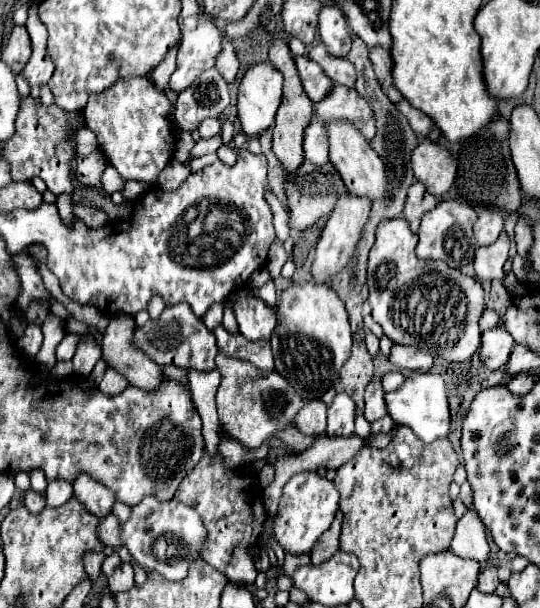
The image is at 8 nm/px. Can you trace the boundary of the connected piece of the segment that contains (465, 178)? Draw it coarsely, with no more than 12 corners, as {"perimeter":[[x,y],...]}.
{"perimeter":[[509,120],[461,142],[455,190],[473,208],[517,212]]}

